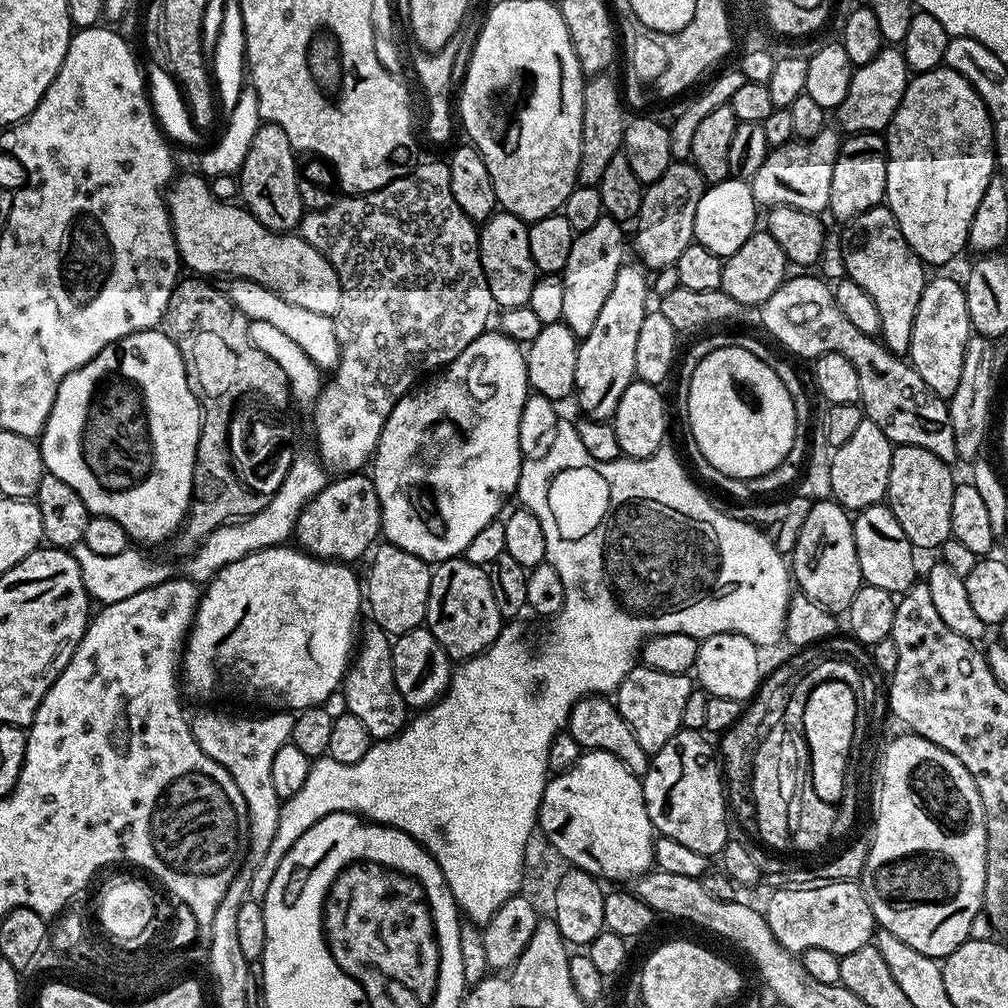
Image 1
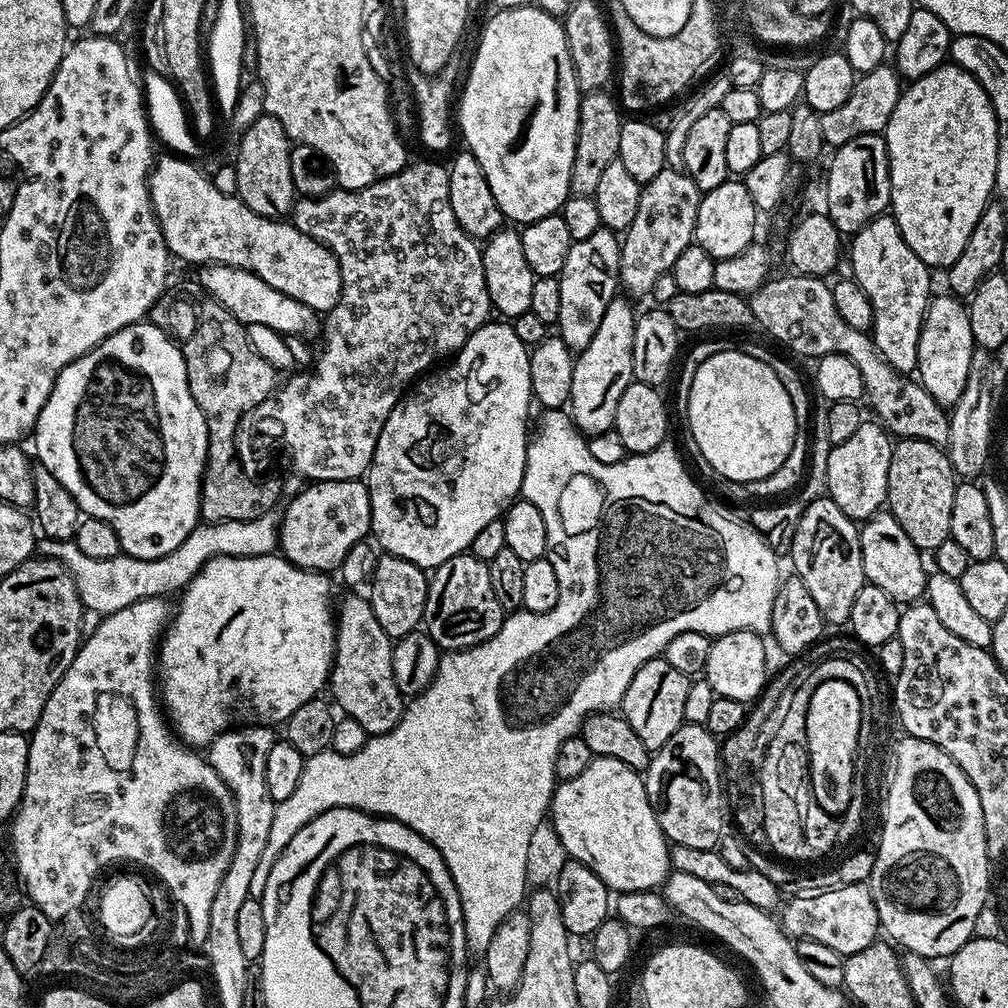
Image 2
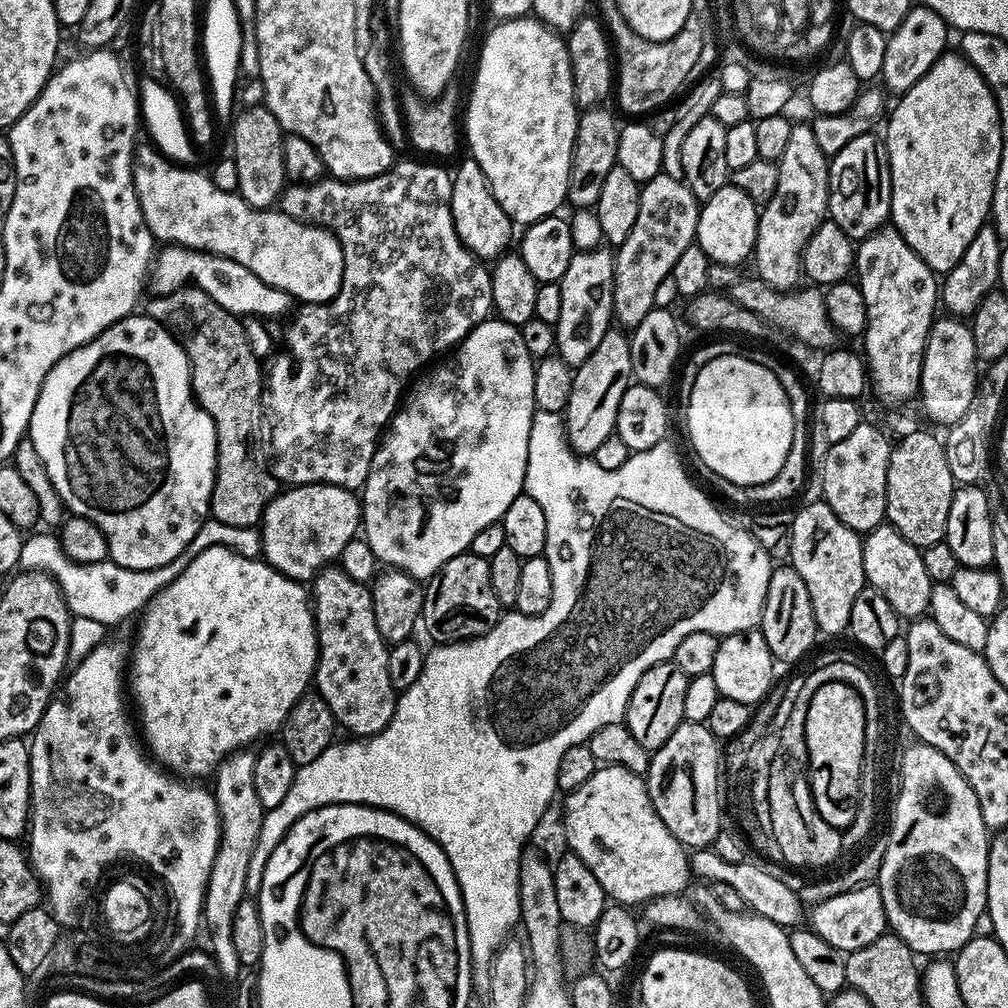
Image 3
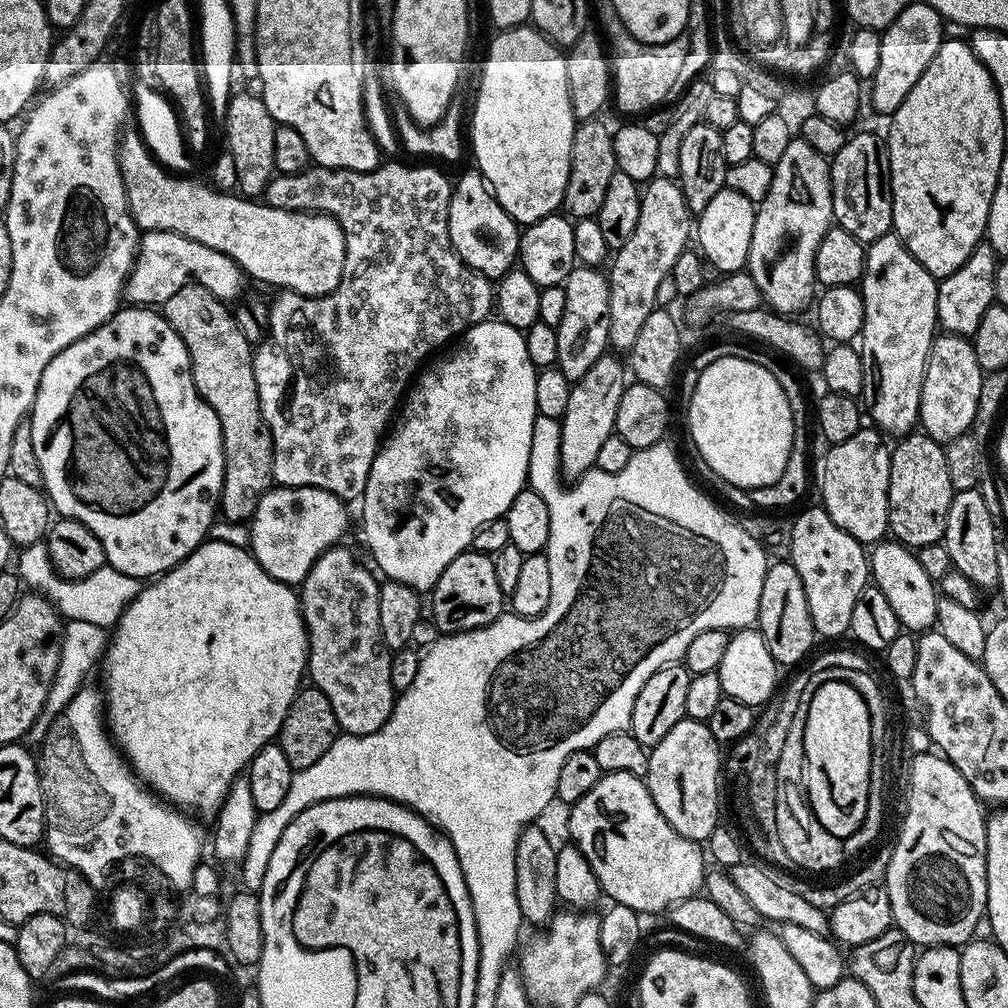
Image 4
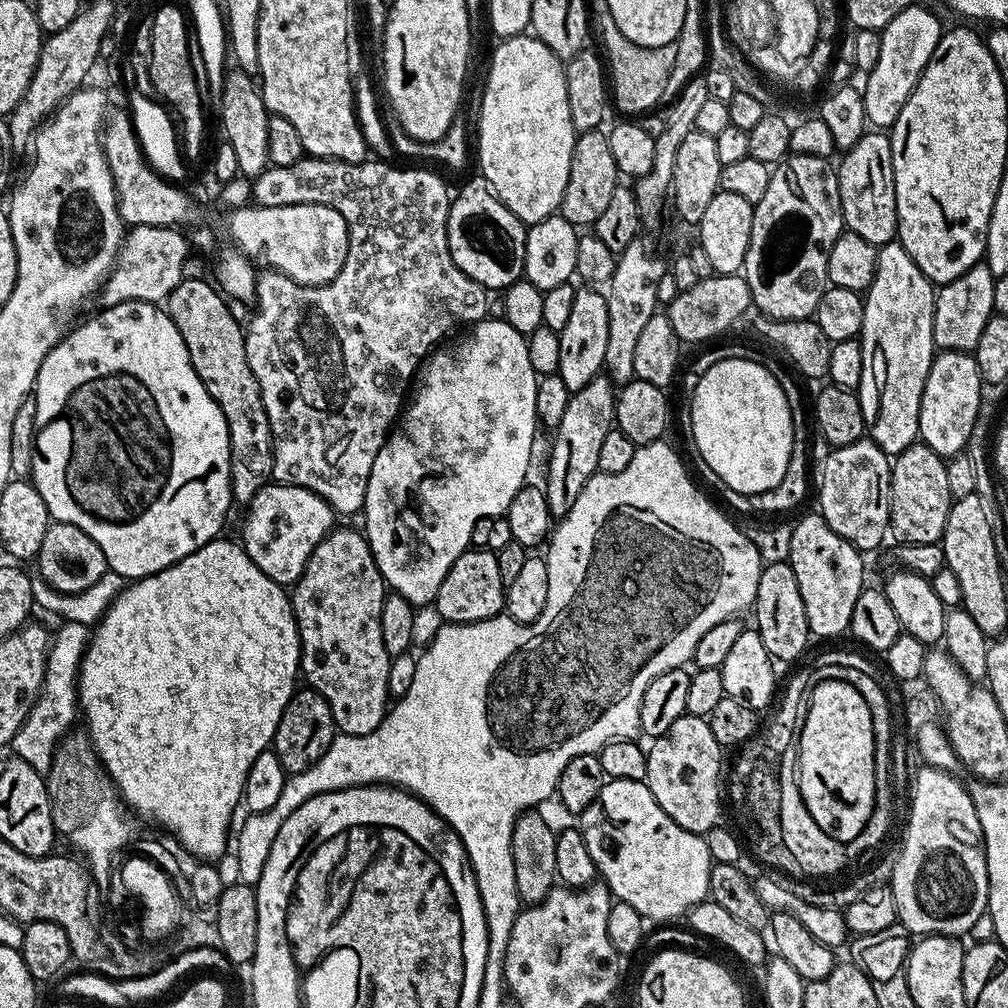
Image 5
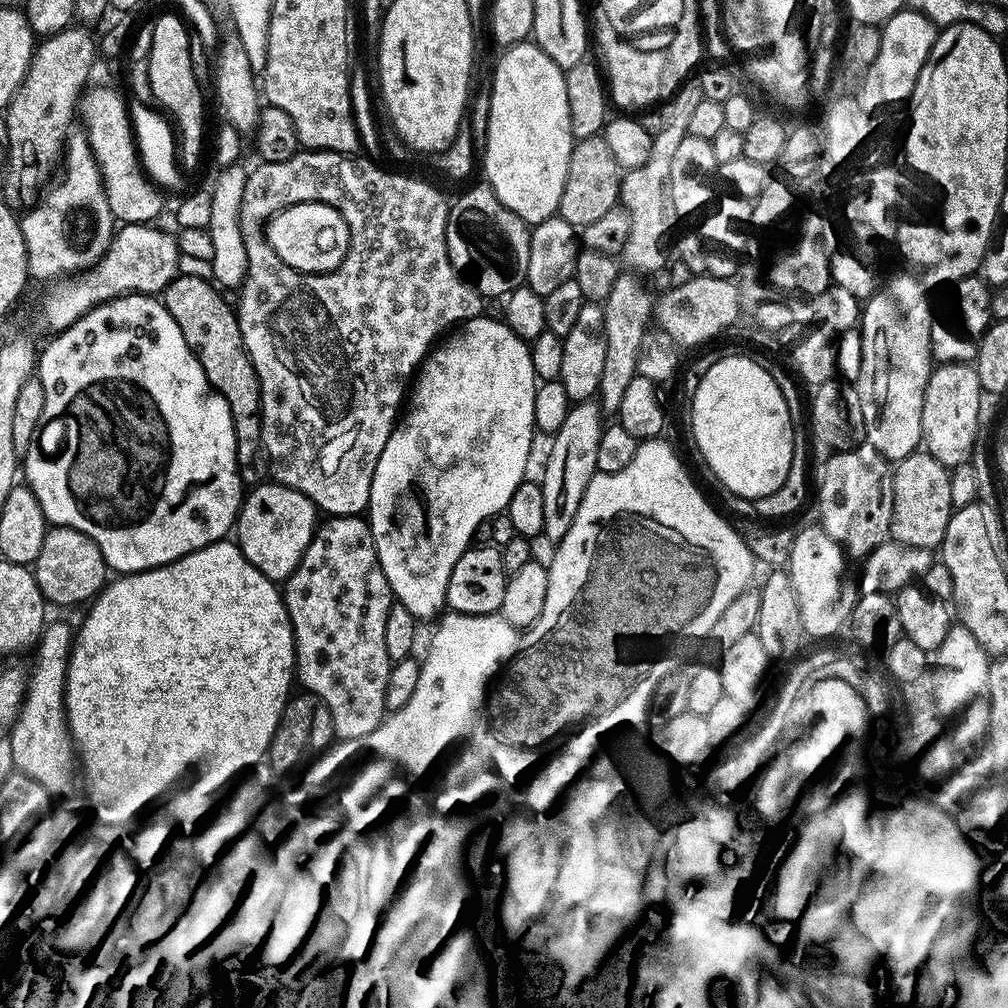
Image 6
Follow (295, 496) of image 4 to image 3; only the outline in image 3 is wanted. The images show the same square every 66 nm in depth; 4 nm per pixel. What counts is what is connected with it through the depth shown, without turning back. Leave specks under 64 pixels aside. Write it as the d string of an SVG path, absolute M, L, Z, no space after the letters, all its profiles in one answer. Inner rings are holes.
M298 484L283 489L269 502L260 521L260 547L263 559L274 570L291 580L308 582L325 566L331 565L344 551L362 528L362 500L353 489L333 484Z

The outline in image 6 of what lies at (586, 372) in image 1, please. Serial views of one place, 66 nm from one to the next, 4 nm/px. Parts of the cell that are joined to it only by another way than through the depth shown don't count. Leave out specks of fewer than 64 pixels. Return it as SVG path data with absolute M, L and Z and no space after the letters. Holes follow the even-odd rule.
M595 399L573 403L566 414L566 422L562 422L560 429L551 437L552 449L544 464L544 473L538 477L542 490L543 538L532 544L532 559L542 565L552 564L556 546L562 538L566 538L566 530L570 530L570 522L574 522L578 506L582 506L582 494L586 494L586 486L597 473L598 438L602 427L600 416L602 409Z

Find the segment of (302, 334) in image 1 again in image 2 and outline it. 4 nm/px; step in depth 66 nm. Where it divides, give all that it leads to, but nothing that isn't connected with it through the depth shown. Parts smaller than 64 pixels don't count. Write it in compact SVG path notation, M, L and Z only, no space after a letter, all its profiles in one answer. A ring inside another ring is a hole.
M210 264L201 267L199 272L200 287L205 288L227 312L234 314L234 318L238 318L245 326L257 324L260 328L269 328L270 331L280 332L276 334L283 334L288 338L310 331L315 324L317 327L318 316L310 306L282 294L282 290L274 290L274 286L262 282L262 278L252 272L229 264Z

